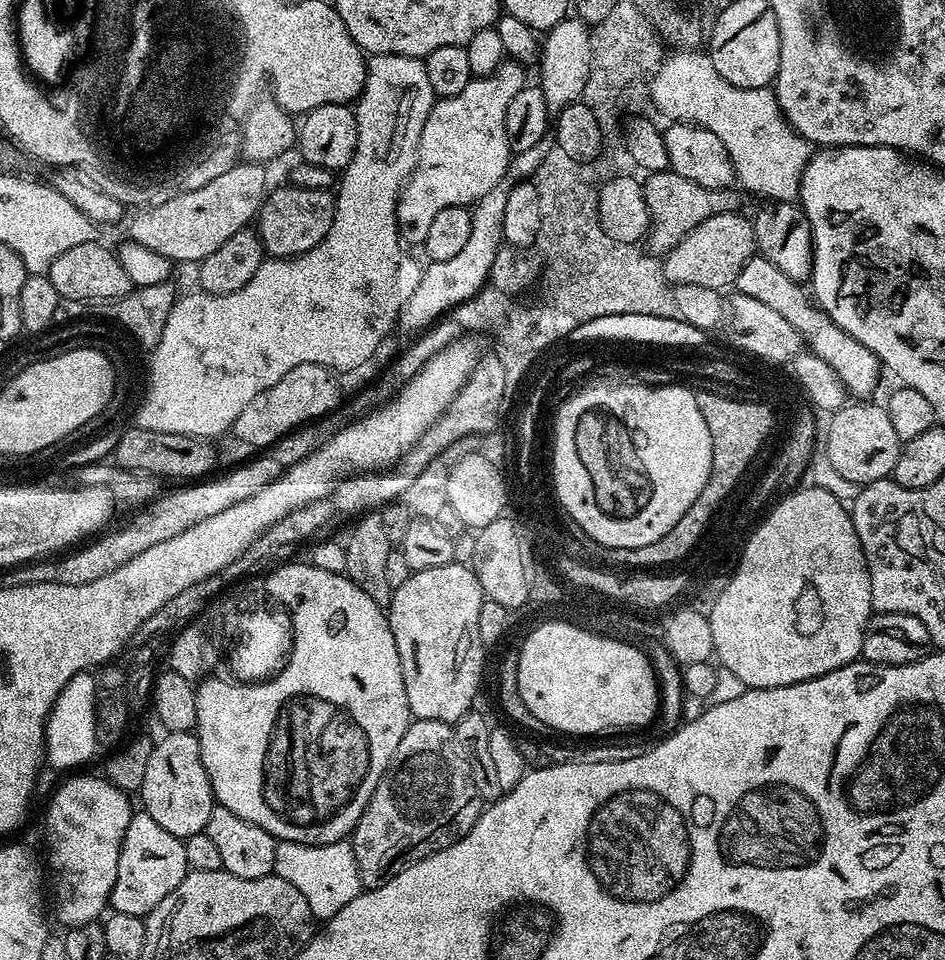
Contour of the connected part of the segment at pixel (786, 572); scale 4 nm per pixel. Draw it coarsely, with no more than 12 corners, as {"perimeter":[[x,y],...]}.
{"perimeter":[[804,486],[750,538],[710,626],[748,688],[861,659],[849,509]]}

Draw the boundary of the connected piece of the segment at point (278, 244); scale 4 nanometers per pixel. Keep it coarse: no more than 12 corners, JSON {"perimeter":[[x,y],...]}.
{"perimeter":[[273,187],[258,213],[272,258],[301,256],[334,222],[329,189]]}

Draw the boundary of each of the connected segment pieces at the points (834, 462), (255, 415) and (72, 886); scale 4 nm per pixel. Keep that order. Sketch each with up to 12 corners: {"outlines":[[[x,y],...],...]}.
{"outlines":[[[883,403],[831,413],[823,455],[846,482],[891,477],[902,441]],[[321,364],[246,402],[231,431],[267,449],[335,410],[337,373]],[[103,775],[56,788],[44,816],[56,916],[99,921],[134,815]]]}

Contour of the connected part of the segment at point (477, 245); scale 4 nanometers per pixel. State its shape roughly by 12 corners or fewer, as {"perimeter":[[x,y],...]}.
{"perimeter":[[553,147],[515,153],[502,182],[471,205],[466,246],[431,261],[400,311],[399,331],[423,333],[474,298],[505,243],[515,184]]}

